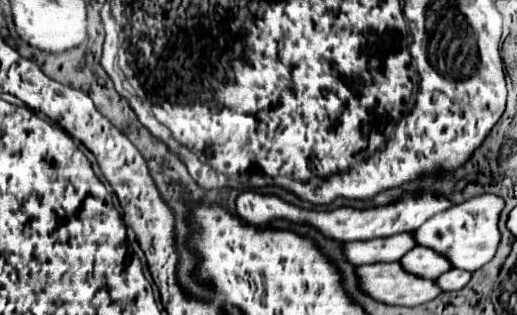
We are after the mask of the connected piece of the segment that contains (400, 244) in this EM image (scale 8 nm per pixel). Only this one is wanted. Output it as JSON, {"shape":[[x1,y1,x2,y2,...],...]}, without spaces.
{"shape":[[400,233,390,235,386,239,368,239,368,241,354,241,346,243,346,257,354,265,378,263,378,261,400,261,410,249,418,243,414,241,414,233]]}

